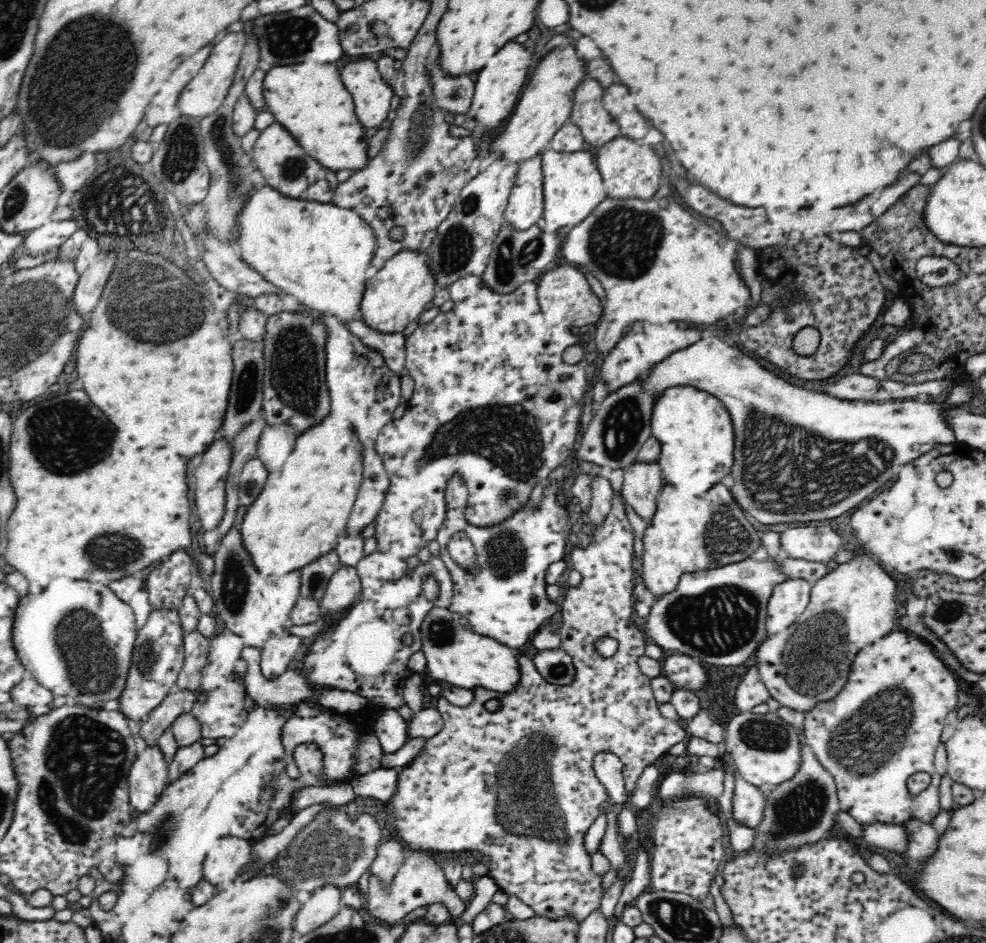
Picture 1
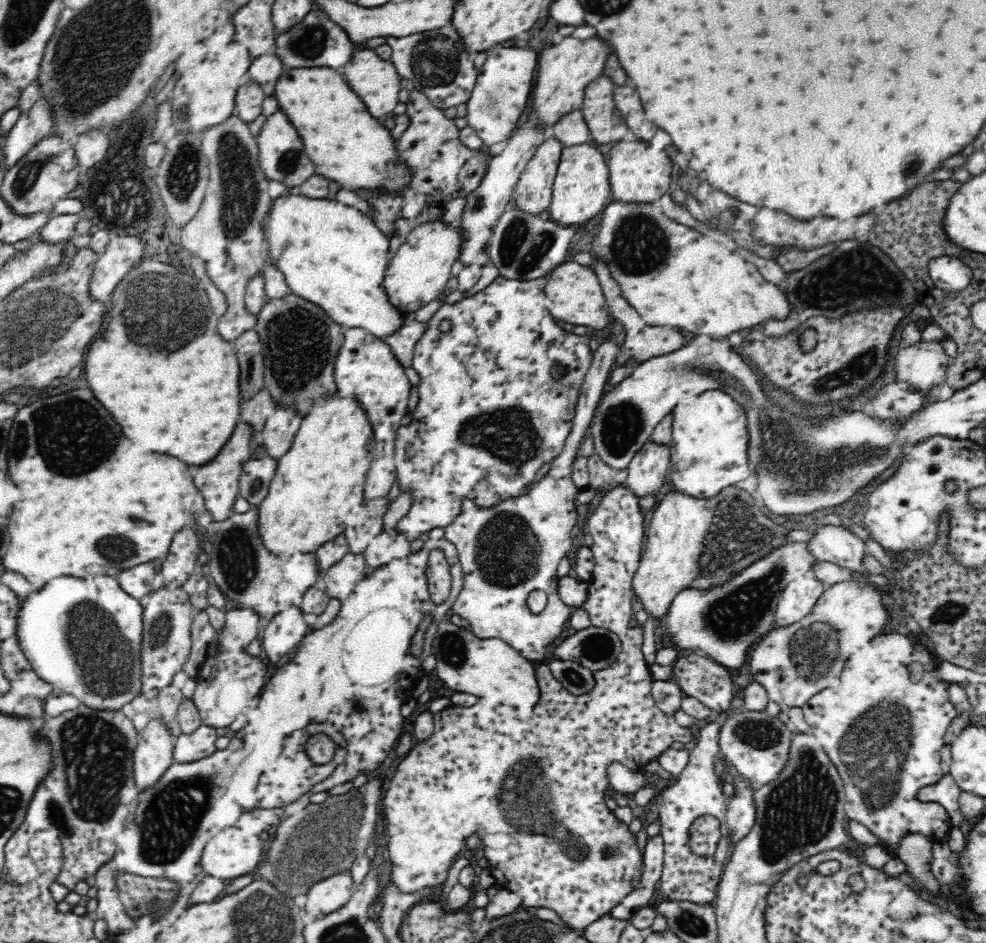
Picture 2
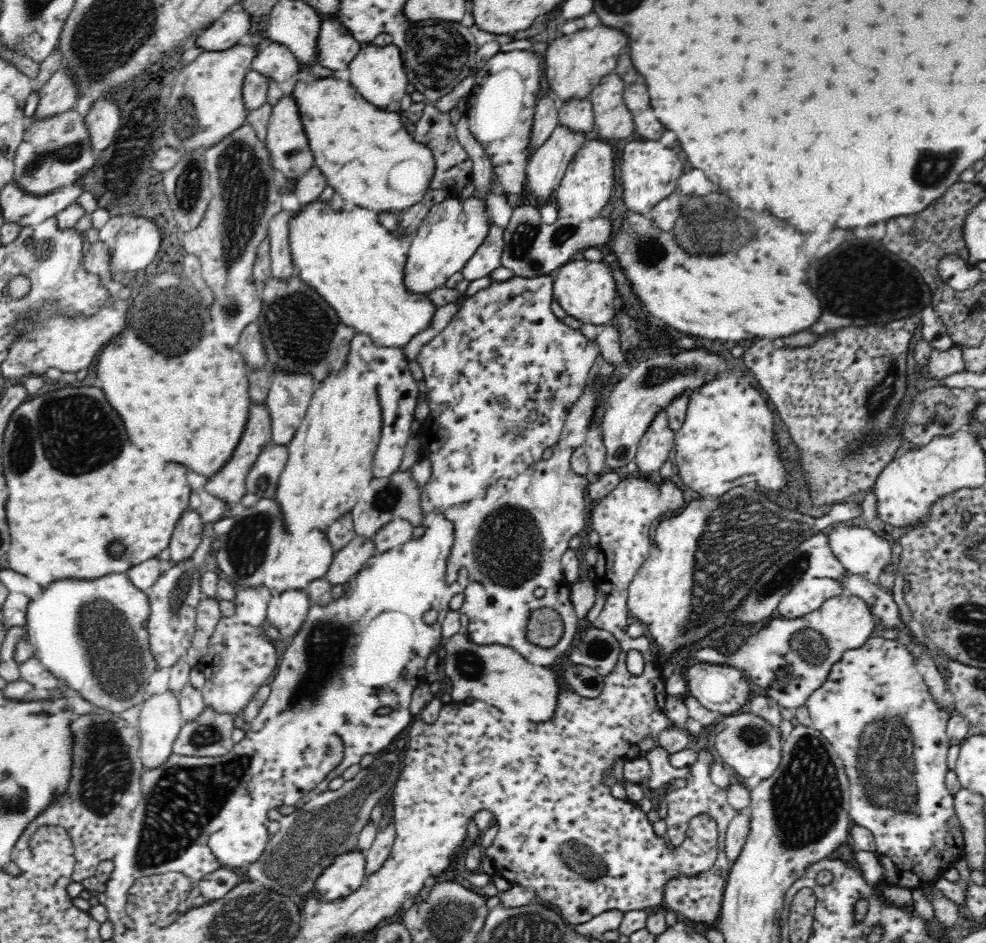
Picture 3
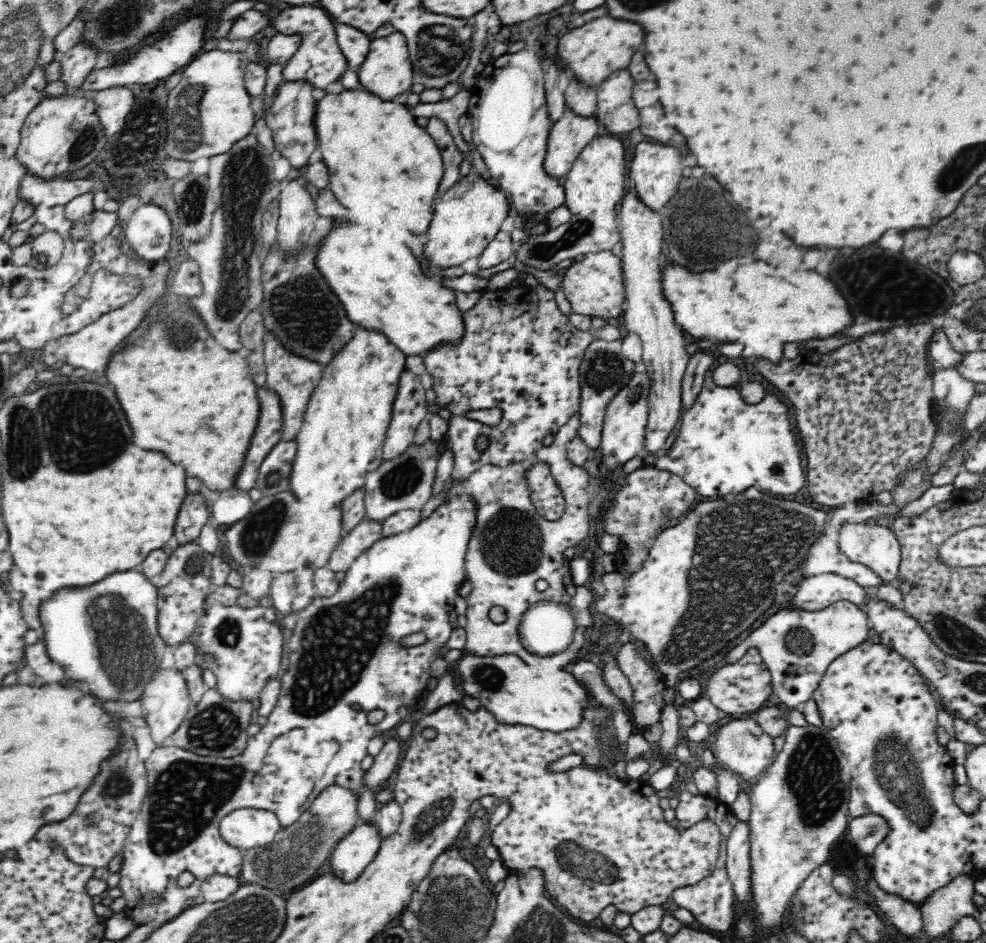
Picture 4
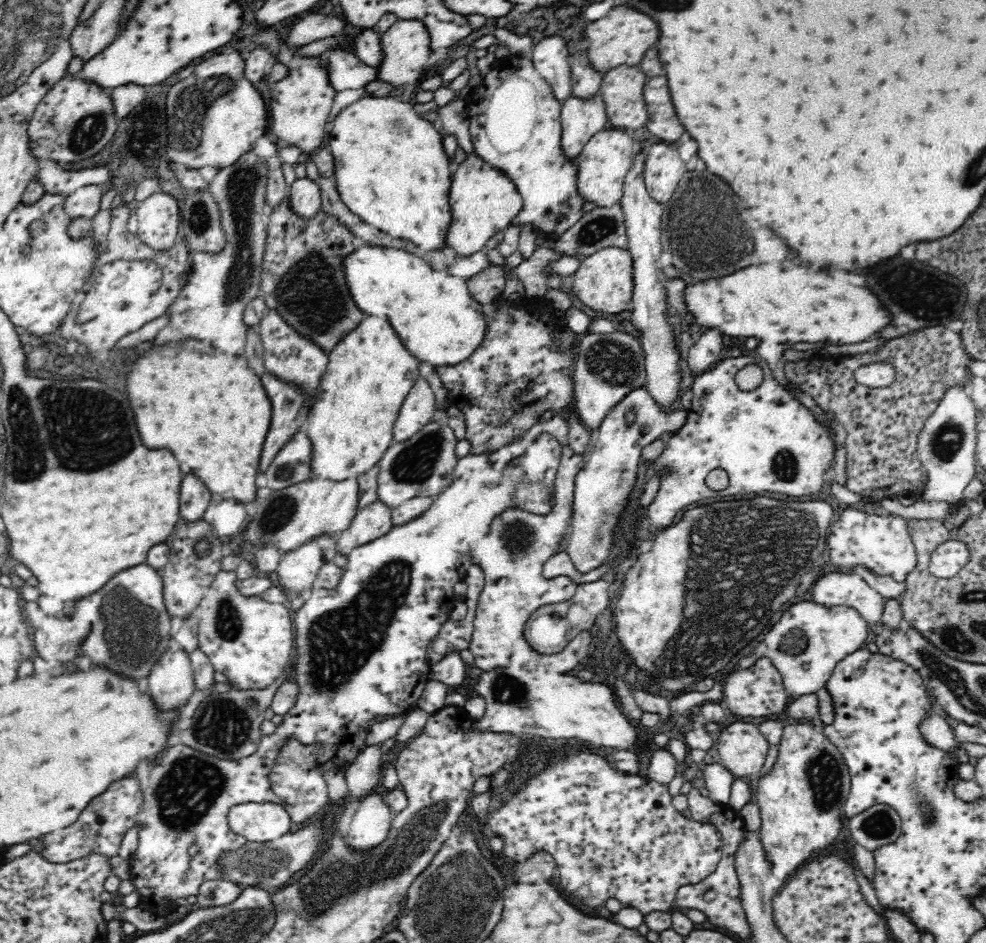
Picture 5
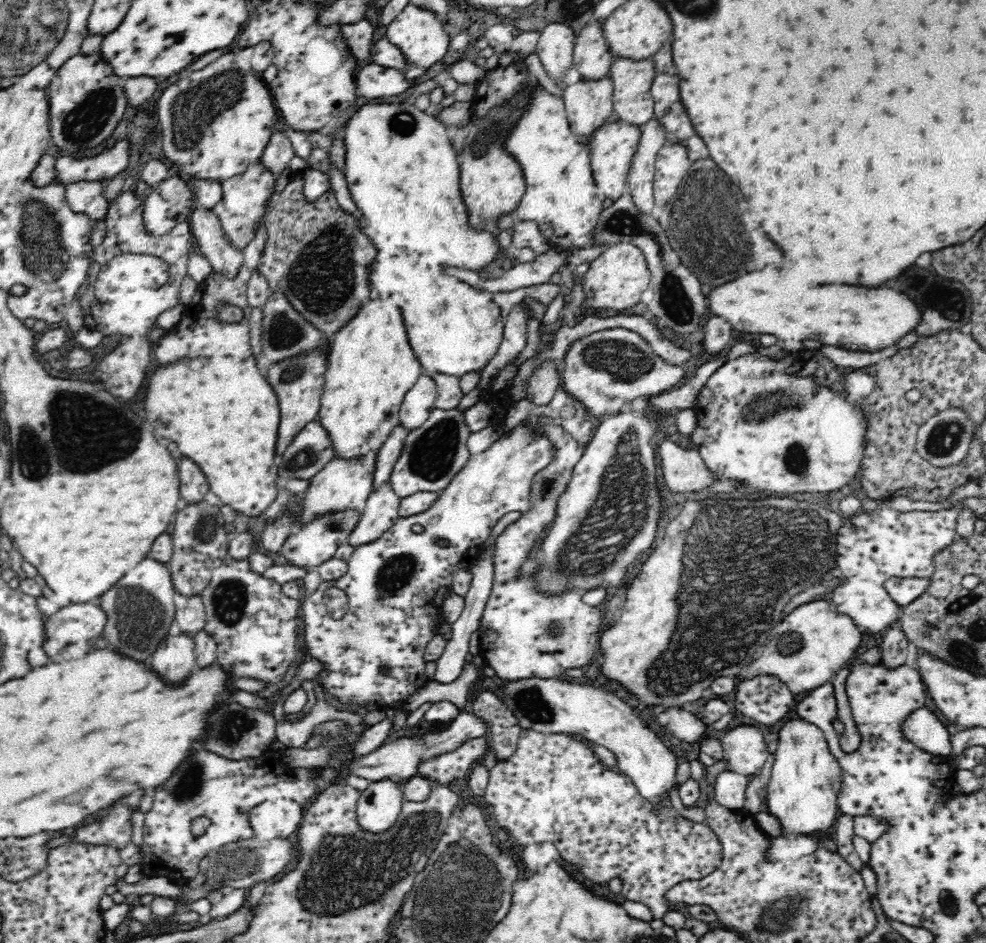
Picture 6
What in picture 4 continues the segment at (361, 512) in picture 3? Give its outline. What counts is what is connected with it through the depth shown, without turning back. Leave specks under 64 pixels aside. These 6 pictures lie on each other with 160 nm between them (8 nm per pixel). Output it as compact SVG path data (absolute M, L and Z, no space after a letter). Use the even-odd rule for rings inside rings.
M432 440L420 447L410 445L400 456L381 465L367 476L364 486L365 520L382 524L386 518L406 510L420 511L432 496L438 461Z

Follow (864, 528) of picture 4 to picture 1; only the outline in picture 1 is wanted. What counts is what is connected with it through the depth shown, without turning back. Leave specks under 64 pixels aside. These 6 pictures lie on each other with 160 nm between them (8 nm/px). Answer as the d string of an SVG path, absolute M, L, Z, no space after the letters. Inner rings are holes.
M806 526L784 530L780 534L779 545L790 559L830 565L842 549L842 538L830 526Z

